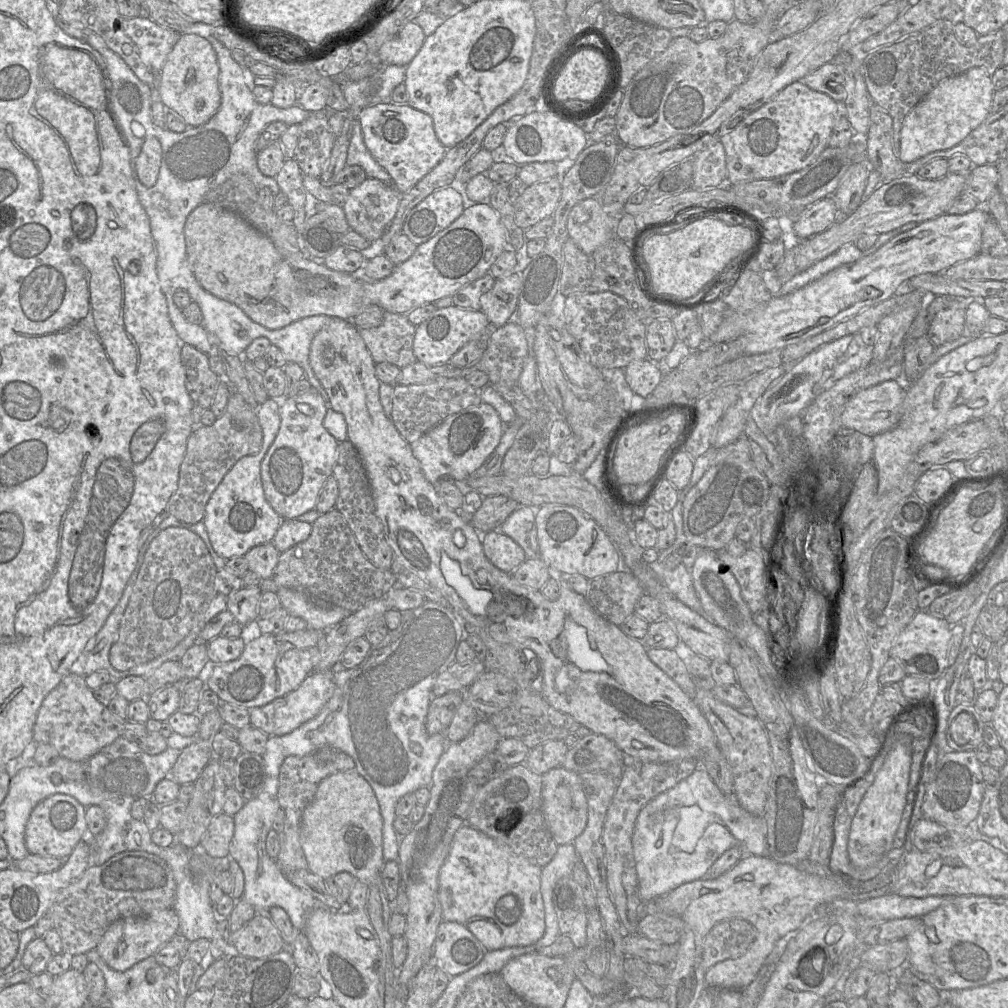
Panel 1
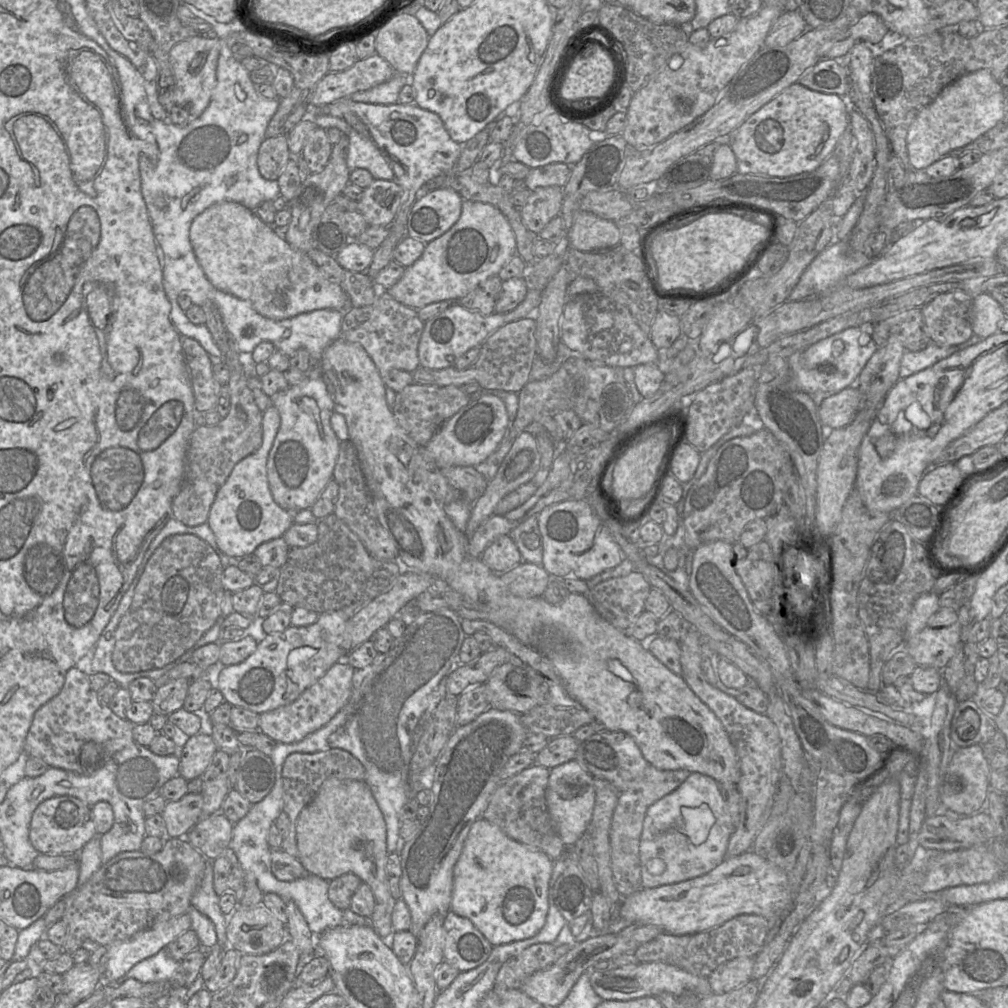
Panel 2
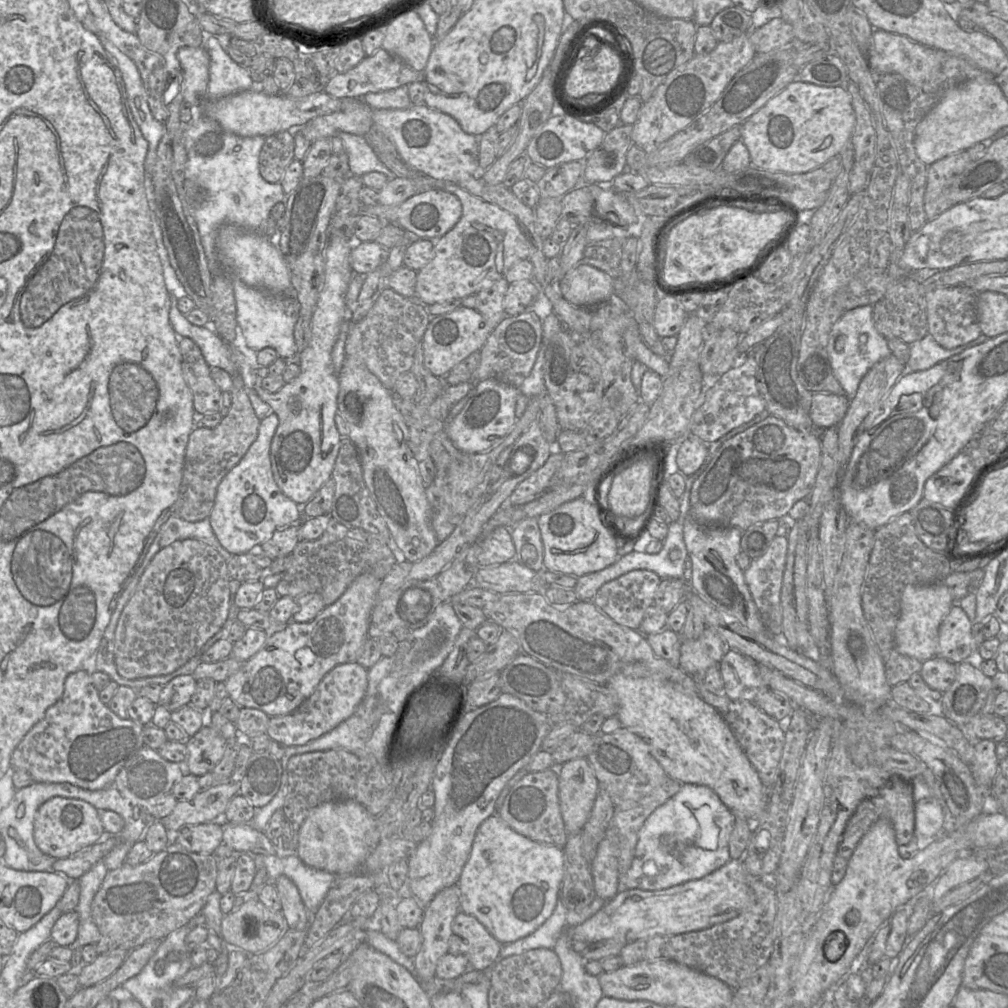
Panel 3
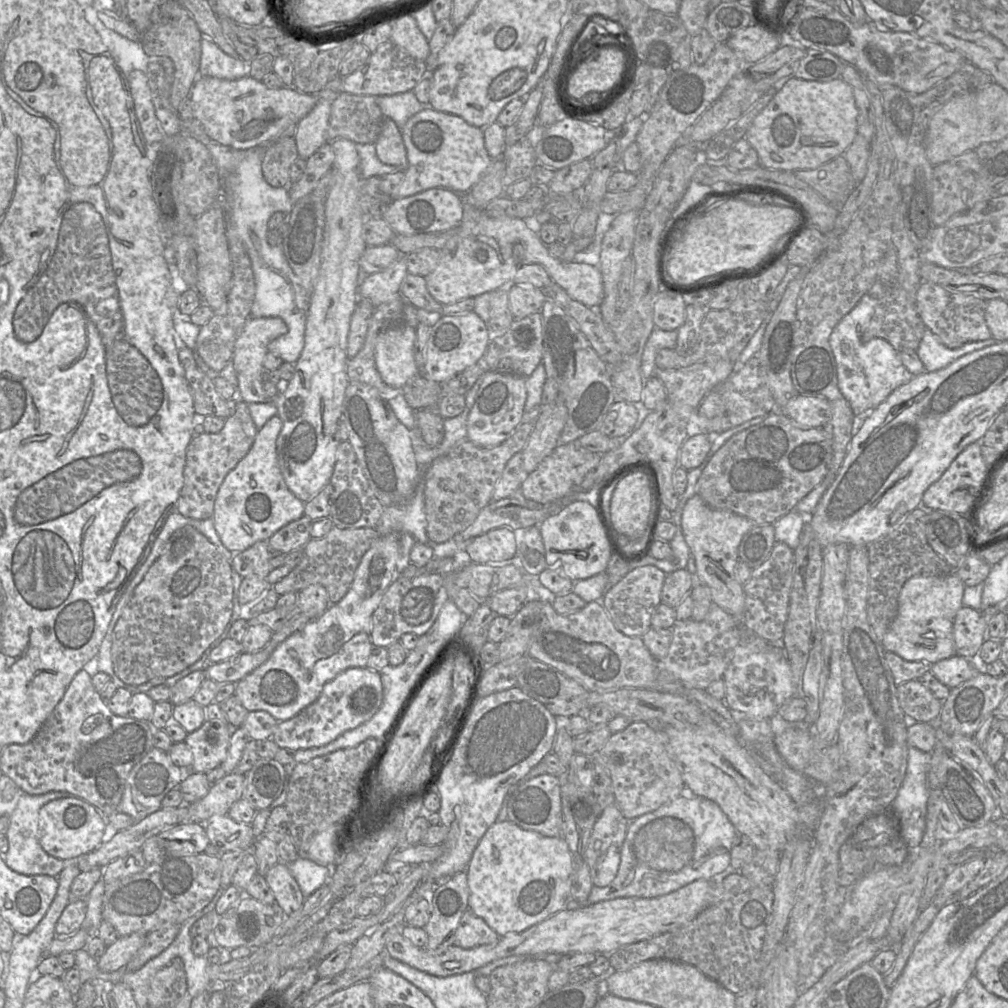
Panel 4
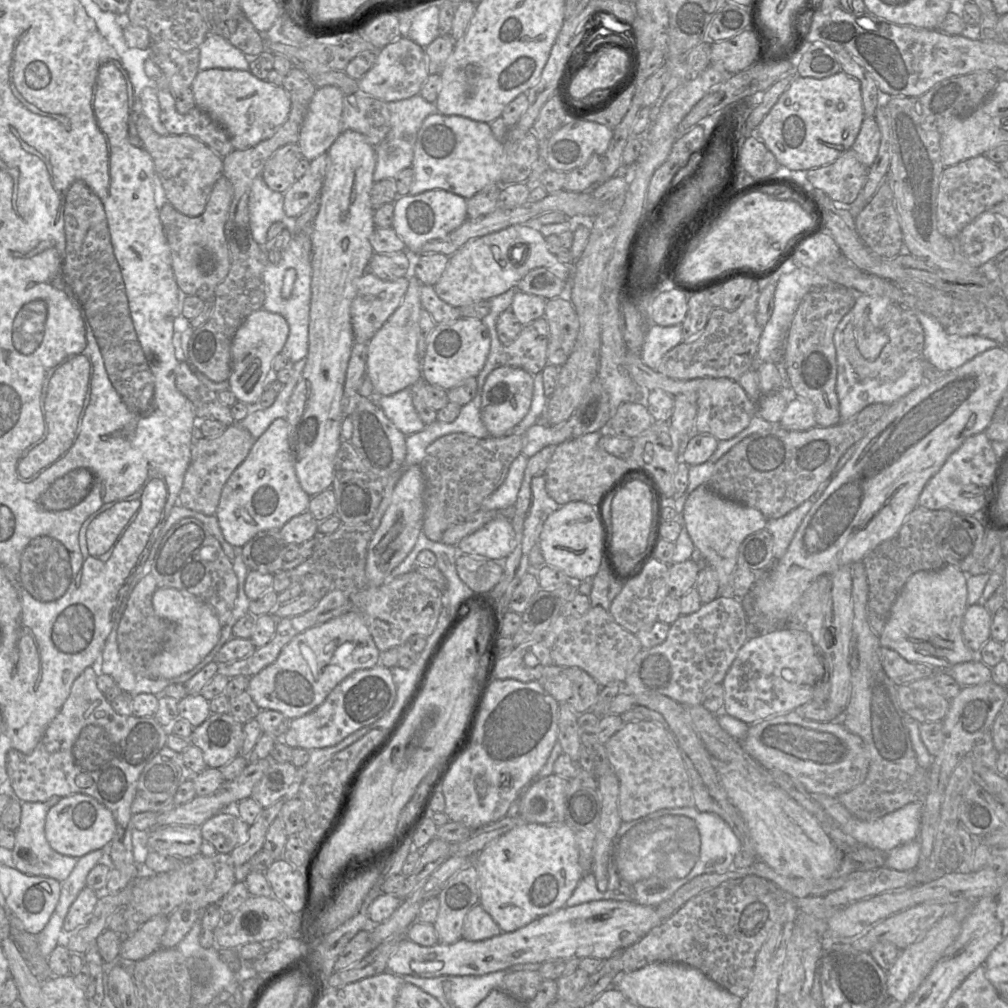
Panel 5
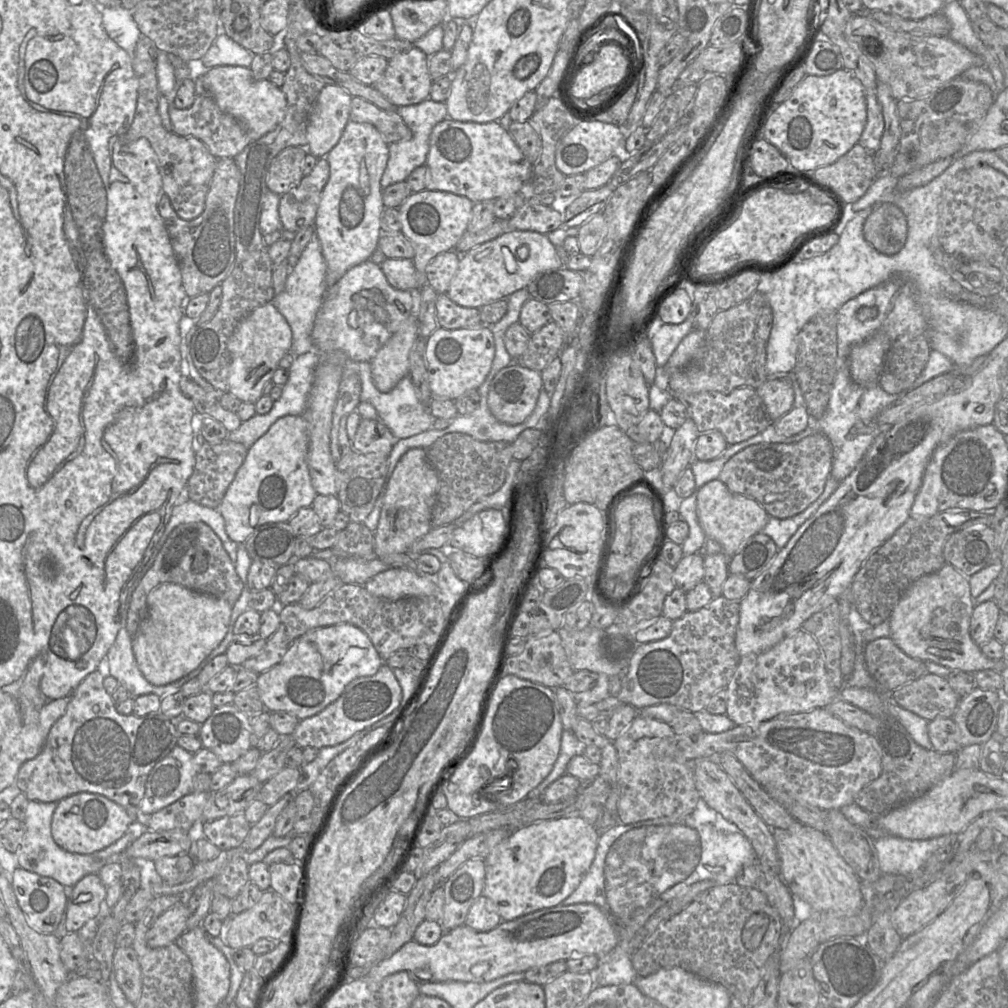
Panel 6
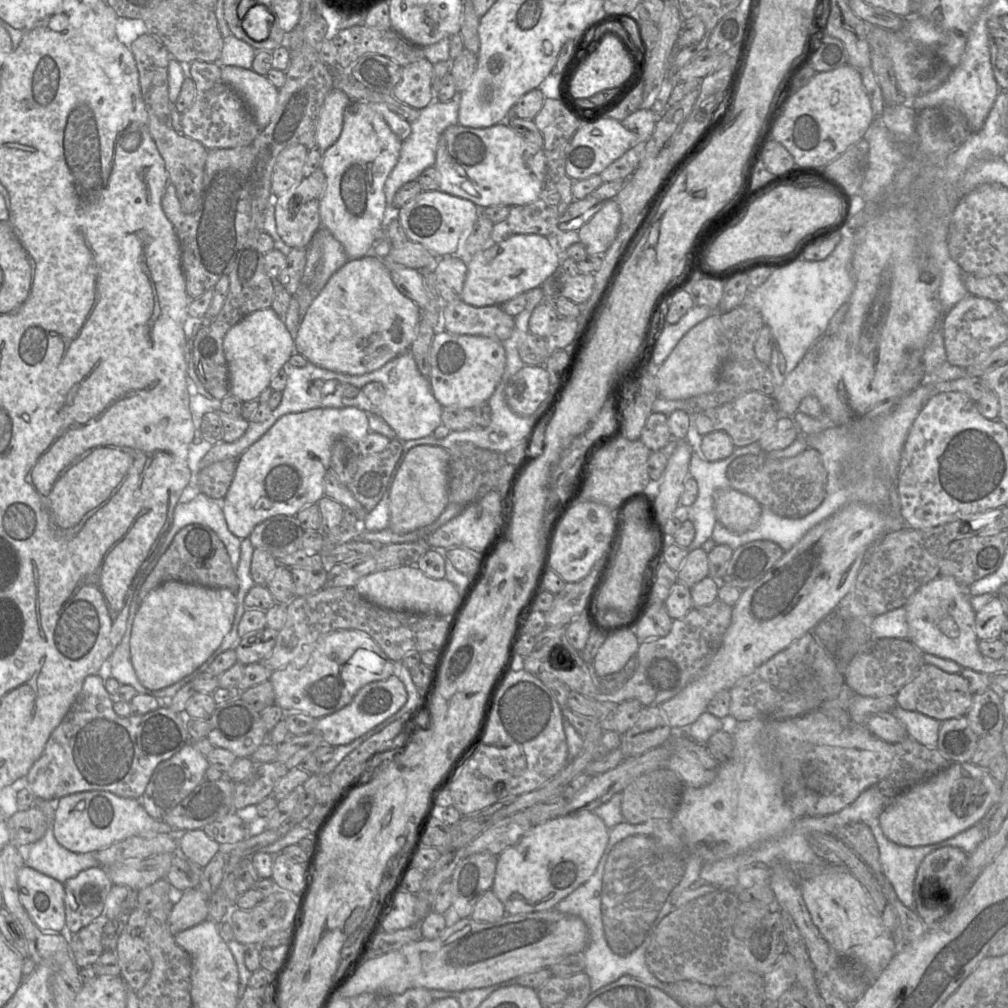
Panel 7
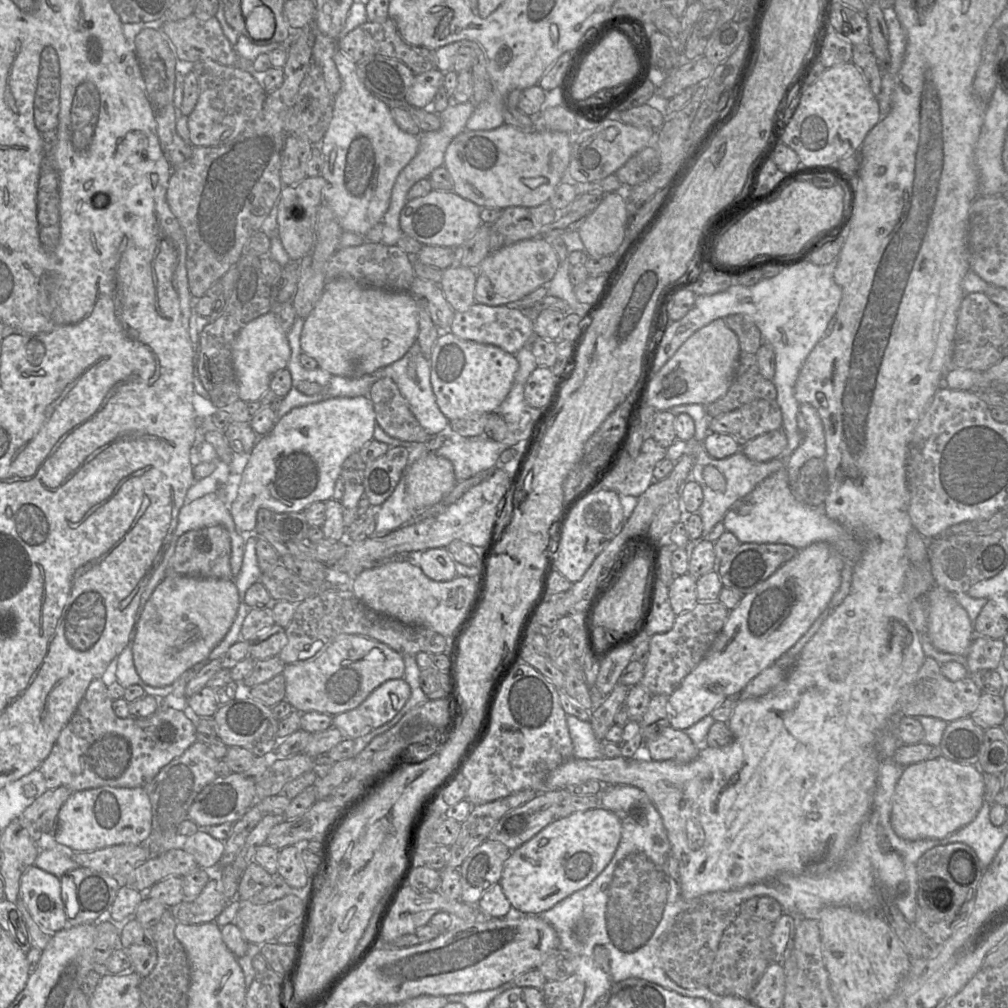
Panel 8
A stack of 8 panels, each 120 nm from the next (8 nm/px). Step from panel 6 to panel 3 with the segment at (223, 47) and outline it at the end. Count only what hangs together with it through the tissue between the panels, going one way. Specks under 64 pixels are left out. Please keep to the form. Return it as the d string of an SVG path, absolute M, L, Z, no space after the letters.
M216 36L202 41L210 57L208 100L218 100L232 94L256 88L248 69L236 63L221 47Z

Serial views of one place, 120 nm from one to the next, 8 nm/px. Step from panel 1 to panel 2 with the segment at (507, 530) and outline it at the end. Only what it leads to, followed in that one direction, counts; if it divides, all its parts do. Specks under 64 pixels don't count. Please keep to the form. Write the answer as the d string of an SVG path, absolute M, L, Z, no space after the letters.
M531 515L513 528L509 536L516 543L523 561L542 565L542 537L538 526L538 515Z

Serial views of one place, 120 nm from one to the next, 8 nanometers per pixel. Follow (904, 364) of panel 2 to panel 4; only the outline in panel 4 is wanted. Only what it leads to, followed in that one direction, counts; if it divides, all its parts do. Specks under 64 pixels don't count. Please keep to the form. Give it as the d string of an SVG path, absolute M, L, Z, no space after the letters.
M926 328L916 352L925 367L925 371L934 372L945 368L966 354L996 343L994 338L990 338L968 342L958 348L949 348L930 329Z

